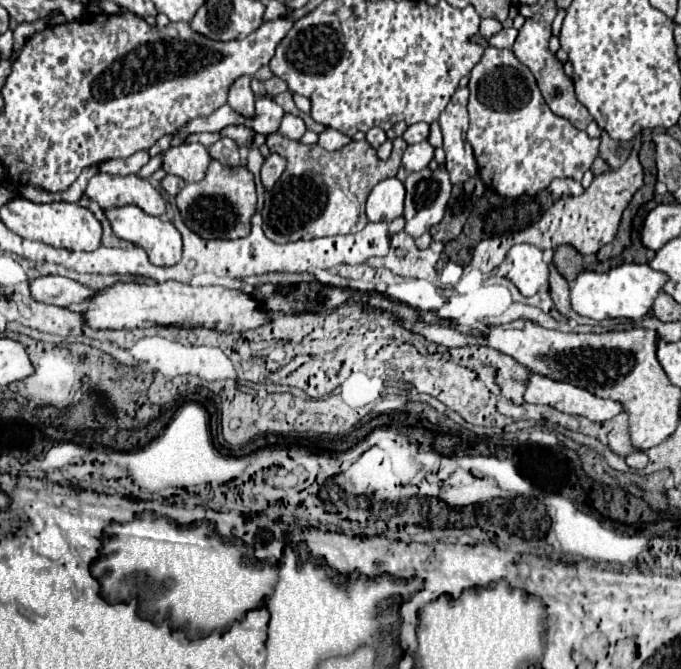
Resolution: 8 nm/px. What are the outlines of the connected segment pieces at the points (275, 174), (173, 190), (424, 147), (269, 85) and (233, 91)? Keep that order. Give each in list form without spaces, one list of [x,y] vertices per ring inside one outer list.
[[[270,154],[266,160],[264,160],[264,166],[262,166],[262,184],[266,190],[272,190],[272,186],[276,184],[276,180],[282,176],[286,168],[286,160],[280,156],[280,154]]]
[[[166,176],[162,182],[160,182],[160,186],[168,192],[168,194],[172,194],[172,196],[176,196],[182,188],[184,188],[184,180],[182,178],[178,178],[178,176]]]
[[[428,140],[420,142],[420,144],[414,144],[414,146],[408,146],[404,156],[402,156],[402,166],[412,172],[412,170],[424,170],[428,168],[430,160],[434,158],[434,148],[430,146]]]
[[[272,76],[270,80],[266,80],[266,82],[264,82],[264,90],[266,90],[266,94],[268,94],[268,96],[276,96],[276,94],[280,94],[280,92],[288,90],[288,88],[286,88],[286,82],[284,82],[284,80],[280,80],[280,78]]]
[[[248,76],[238,78],[230,88],[228,104],[232,106],[234,112],[242,114],[244,118],[254,118],[254,102],[256,102],[256,96],[250,90],[250,78]]]

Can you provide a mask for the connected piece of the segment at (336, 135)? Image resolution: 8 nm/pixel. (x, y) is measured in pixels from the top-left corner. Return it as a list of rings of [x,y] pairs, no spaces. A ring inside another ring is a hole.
[[[324,128],[324,132],[318,134],[318,144],[322,144],[326,150],[340,150],[350,142],[348,136],[344,136],[342,132],[334,130],[334,128]]]

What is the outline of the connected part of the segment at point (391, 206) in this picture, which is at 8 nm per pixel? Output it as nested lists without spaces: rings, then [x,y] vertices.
[[[386,178],[378,182],[366,204],[370,222],[392,222],[404,212],[404,184],[398,178]]]

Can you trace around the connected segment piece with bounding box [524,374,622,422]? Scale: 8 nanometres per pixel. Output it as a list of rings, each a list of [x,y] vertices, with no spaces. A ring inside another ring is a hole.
[[[540,374],[530,376],[524,400],[530,404],[548,404],[560,412],[584,416],[588,420],[610,420],[622,412],[622,406],[614,400],[604,400],[590,394],[584,388],[576,388],[566,382],[556,382]]]

